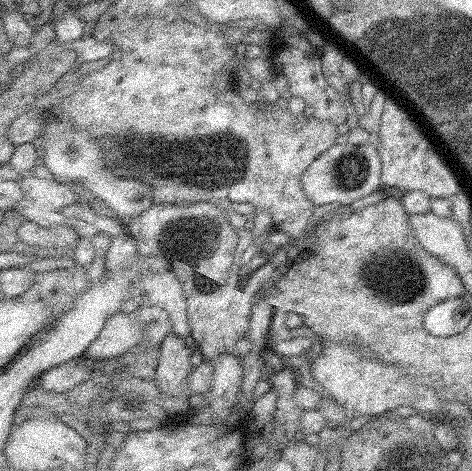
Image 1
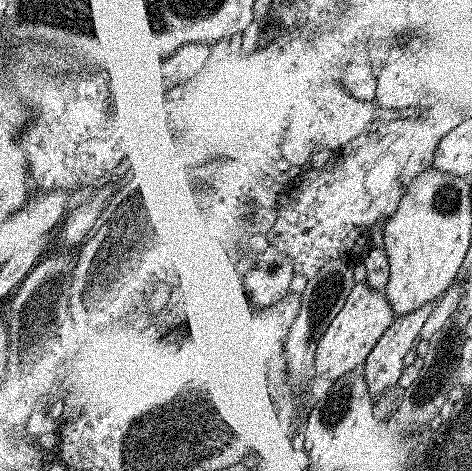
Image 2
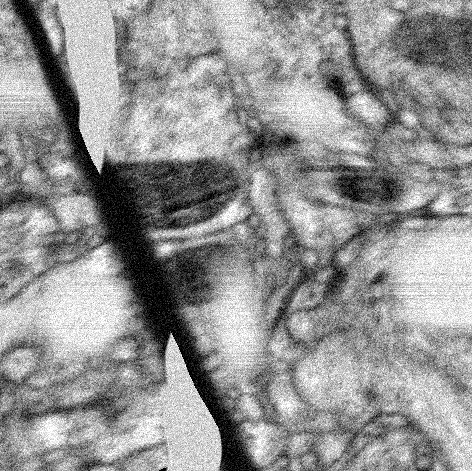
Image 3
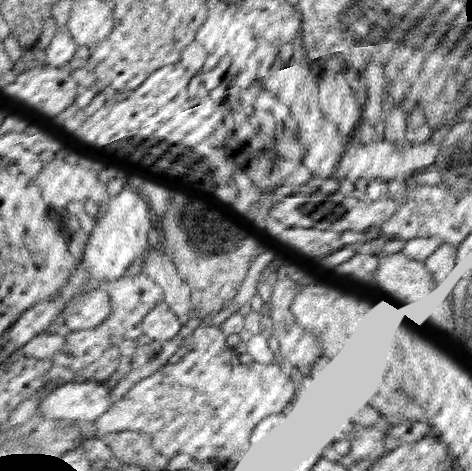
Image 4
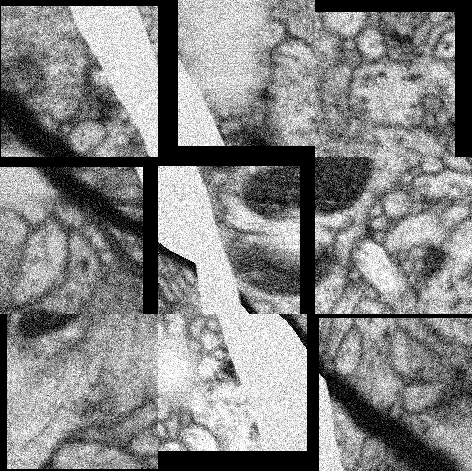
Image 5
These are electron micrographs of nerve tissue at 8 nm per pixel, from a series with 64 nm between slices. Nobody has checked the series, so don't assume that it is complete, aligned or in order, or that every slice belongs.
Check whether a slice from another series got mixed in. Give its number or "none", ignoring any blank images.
2

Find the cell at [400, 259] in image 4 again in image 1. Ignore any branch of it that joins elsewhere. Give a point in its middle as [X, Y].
[444, 238]

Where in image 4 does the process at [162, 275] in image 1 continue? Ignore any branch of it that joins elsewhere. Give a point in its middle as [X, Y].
[177, 294]

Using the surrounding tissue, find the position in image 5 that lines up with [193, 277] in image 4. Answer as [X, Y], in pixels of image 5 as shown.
[329, 302]

